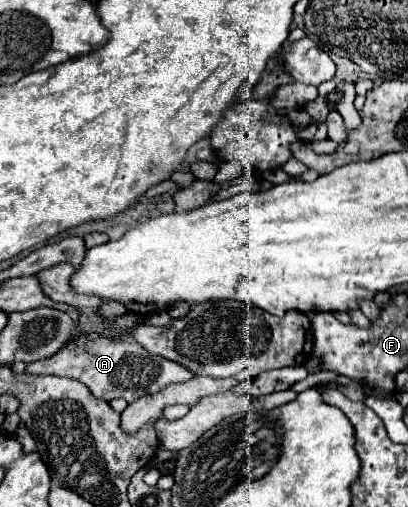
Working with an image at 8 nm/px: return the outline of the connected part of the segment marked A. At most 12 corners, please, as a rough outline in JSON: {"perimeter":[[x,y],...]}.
{"perimeter":[[79,339],[25,371],[127,403],[193,377],[137,341]]}

